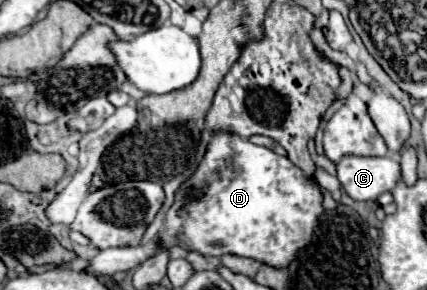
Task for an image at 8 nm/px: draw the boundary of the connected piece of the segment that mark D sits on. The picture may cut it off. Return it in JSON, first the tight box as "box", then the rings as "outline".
{"box":[157,132,323,268],"outline":[[[219,132],[213,134],[197,172],[177,190],[175,204],[165,216],[165,228],[157,236],[165,236],[165,244],[169,244],[169,248],[175,246],[177,238],[183,248],[197,250],[205,256],[237,254],[255,258],[263,264],[273,264],[275,268],[285,268],[293,256],[309,244],[309,236],[313,234],[313,228],[317,228],[317,220],[323,212],[321,200],[323,196],[319,186],[313,184],[311,178],[303,176],[287,156],[279,156],[265,146],[251,144],[237,134]]]}

